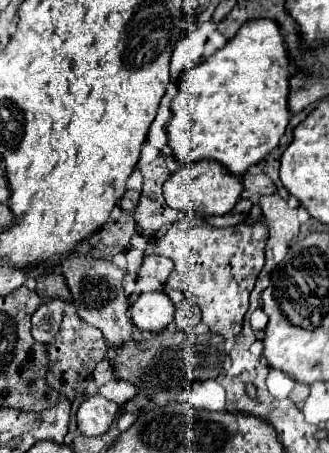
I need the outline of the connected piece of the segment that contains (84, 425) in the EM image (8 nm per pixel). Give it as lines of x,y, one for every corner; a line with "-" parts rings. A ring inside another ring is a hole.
92,394
88,396
80,408
78,408
78,430
84,436
100,436
108,432
112,422
118,416
118,404
100,396

